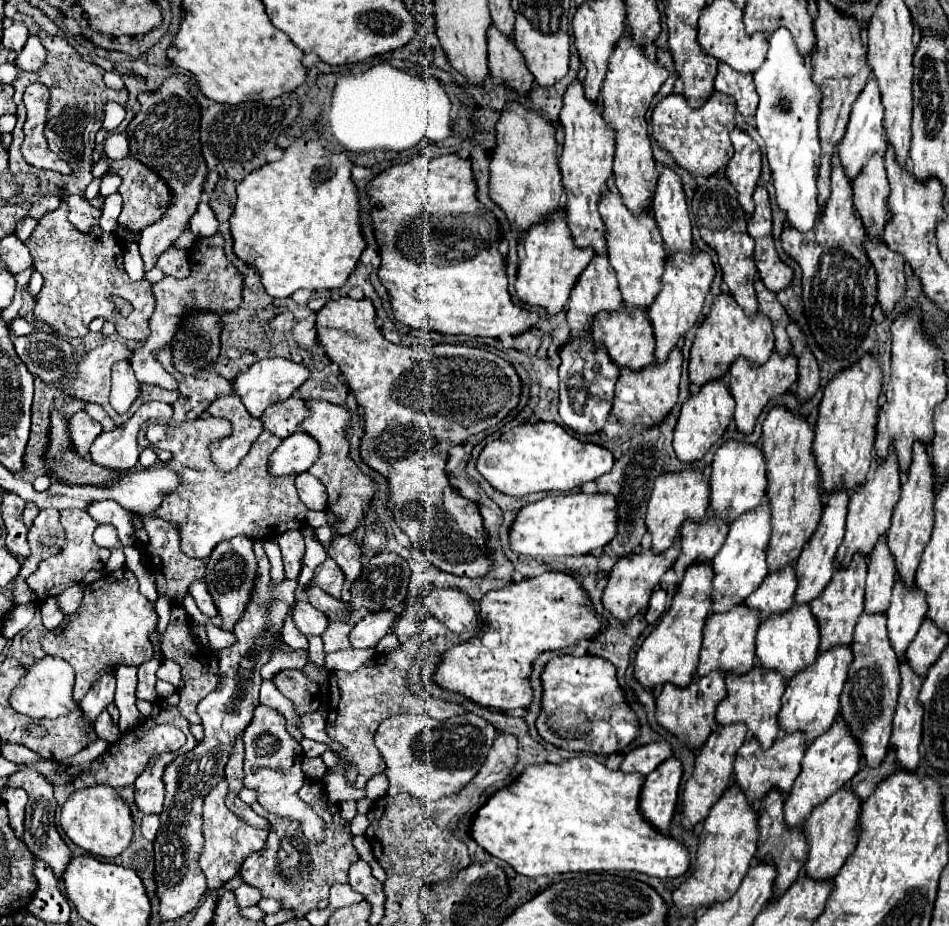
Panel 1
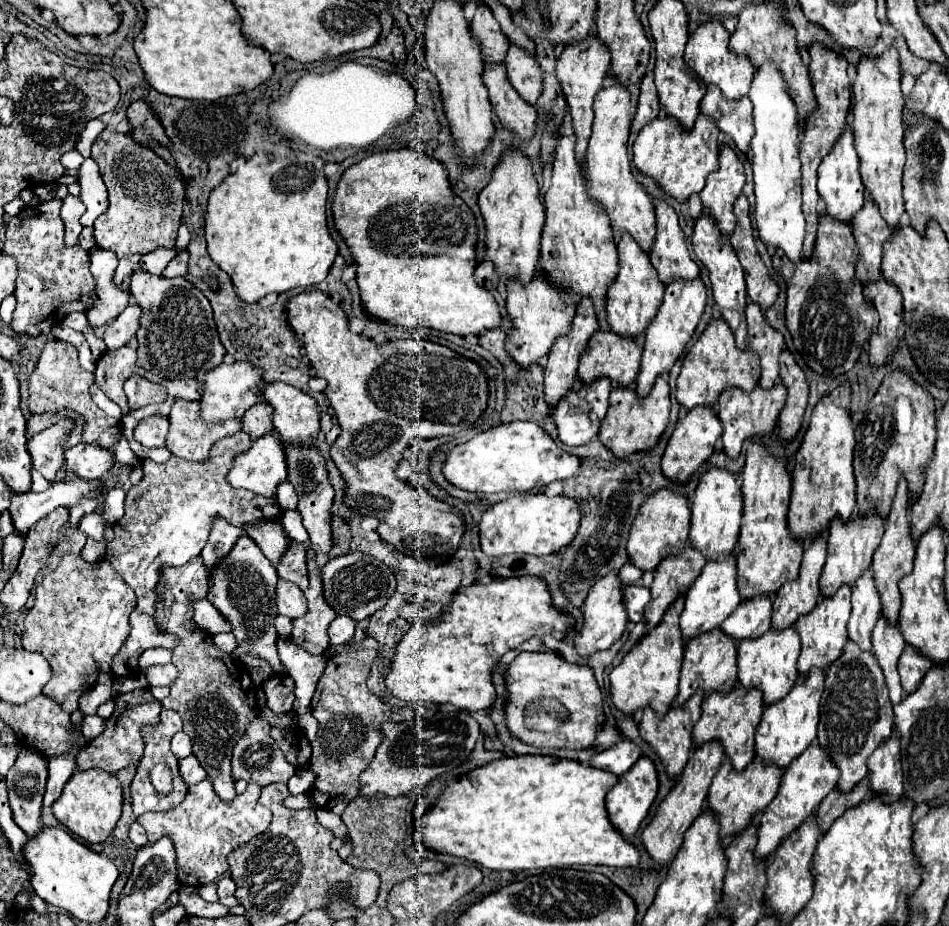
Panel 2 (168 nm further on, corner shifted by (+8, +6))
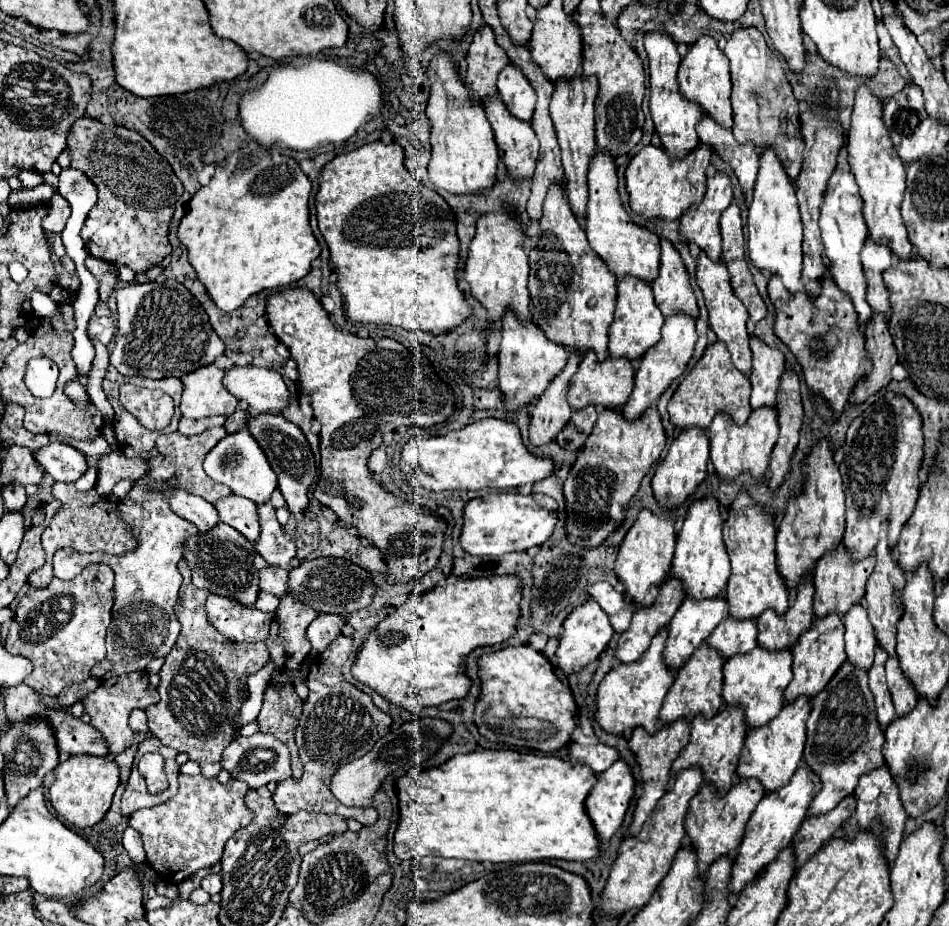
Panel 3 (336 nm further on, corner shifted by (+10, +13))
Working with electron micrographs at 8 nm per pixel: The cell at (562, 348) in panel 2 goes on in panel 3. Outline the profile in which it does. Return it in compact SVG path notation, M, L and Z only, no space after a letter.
M573 350L569 354L569 360L565 368L549 382L547 390L539 396L537 404L529 408L531 424L529 424L529 438L535 446L541 446L557 436L561 428L571 418L571 406L567 402L567 388L571 376L577 372L577 366L581 362L581 352Z

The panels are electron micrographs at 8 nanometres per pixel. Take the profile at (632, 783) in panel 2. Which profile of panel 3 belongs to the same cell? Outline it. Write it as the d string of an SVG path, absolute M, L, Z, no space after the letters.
M617 760L611 768L597 774L597 784L589 792L585 808L589 808L589 818L603 844L621 828L629 802L635 796L635 784L633 770L625 760Z

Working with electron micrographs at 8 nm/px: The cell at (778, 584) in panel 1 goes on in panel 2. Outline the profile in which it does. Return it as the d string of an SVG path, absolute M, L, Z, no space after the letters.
M755 597L745 603L741 603L733 615L729 615L721 625L719 631L723 631L733 641L743 639L757 639L763 633L767 633L771 627L771 597Z

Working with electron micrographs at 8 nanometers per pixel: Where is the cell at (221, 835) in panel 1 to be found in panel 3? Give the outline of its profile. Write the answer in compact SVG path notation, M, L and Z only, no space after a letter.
M203 774L179 776L179 794L159 806L137 810L129 818L145 844L147 860L159 872L163 882L179 884L201 868L213 868L221 860L225 842L253 820L253 810L245 804L249 786L241 780L223 786L219 780L207 780Z

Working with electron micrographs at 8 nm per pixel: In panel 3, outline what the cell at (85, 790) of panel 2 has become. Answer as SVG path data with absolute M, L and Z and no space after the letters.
M79 754L71 756L69 760L57 766L55 782L49 786L49 798L57 814L63 816L69 824L77 828L91 828L93 824L101 822L103 816L107 814L117 786L119 786L119 766L111 758Z

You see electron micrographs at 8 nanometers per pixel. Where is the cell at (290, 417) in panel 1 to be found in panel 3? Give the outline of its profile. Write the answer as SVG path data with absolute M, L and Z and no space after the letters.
M239 408L239 410L235 410L235 412L227 418L225 428L227 428L227 432L229 432L229 434L239 432L239 430L247 428L247 420L249 420L249 412L247 412L247 410L243 410L243 408Z

